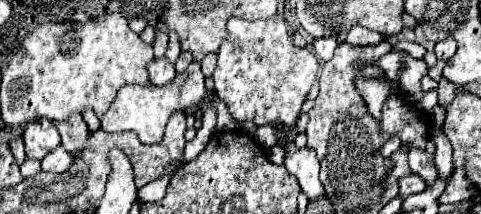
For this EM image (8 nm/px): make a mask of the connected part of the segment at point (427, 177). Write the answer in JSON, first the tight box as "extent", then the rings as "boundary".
{"extent":[410,149,436,185],"boundary":[[[414,149],[412,153],[410,153],[410,165],[414,167],[414,171],[418,173],[418,175],[422,175],[424,177],[424,181],[426,181],[426,185],[432,185],[432,183],[436,183],[436,169],[434,169],[434,159],[432,159],[432,153],[426,153],[424,149]]]}

